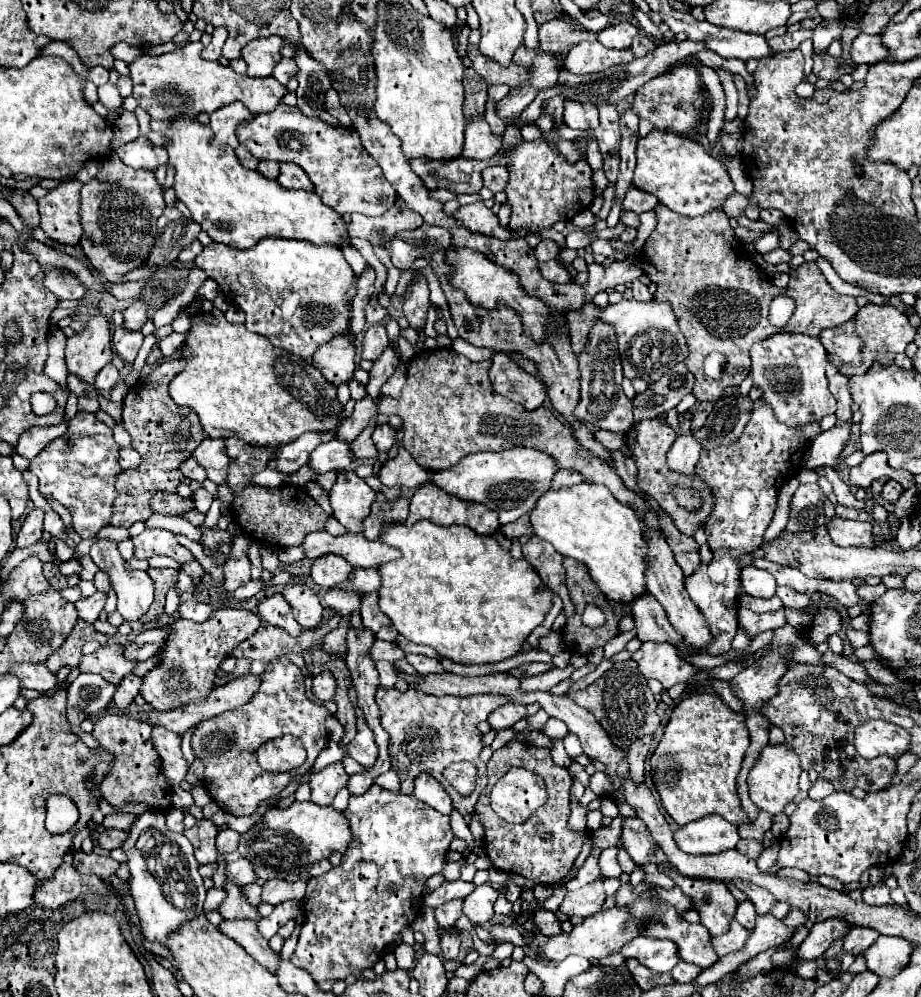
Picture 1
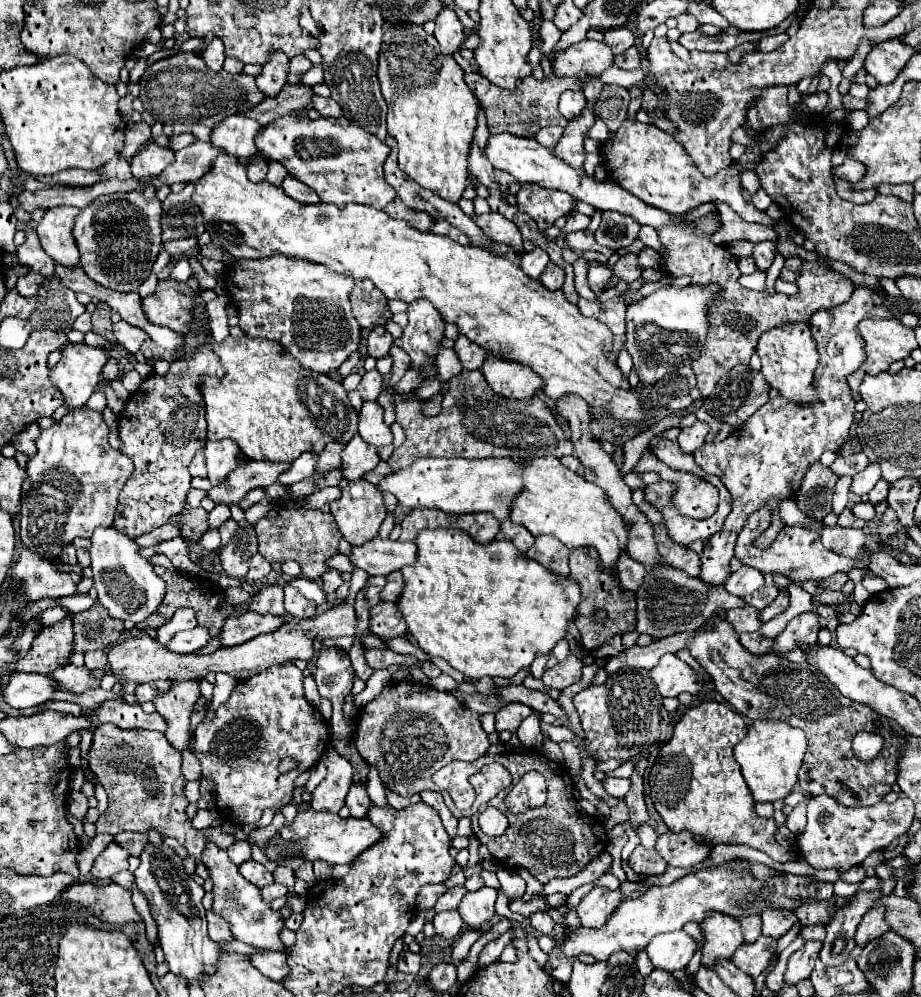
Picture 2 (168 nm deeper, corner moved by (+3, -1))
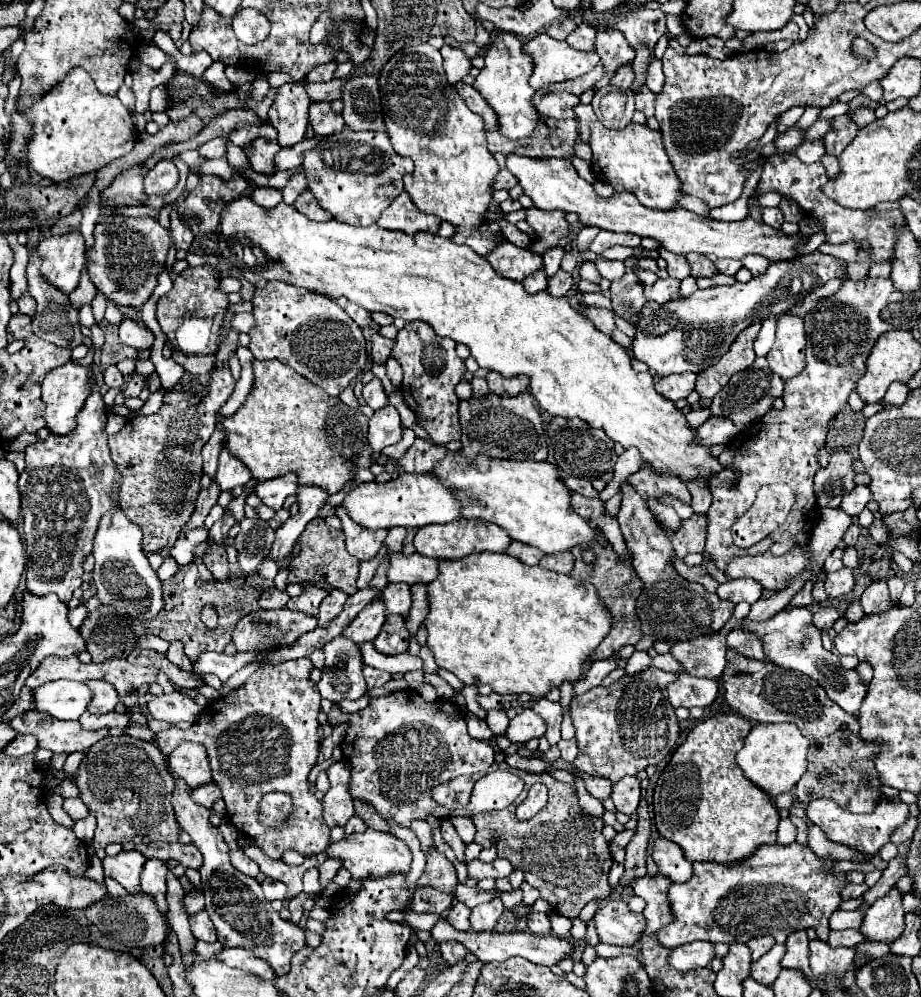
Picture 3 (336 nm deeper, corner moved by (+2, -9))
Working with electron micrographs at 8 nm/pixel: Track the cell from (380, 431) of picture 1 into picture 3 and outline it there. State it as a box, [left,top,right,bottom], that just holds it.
[368,405,402,453]

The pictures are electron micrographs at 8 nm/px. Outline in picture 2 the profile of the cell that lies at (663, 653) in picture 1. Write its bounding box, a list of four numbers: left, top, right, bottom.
[651,653,703,697]

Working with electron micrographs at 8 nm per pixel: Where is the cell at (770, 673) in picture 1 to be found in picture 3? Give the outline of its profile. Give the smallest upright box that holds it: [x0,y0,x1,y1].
[812,607,840,631]

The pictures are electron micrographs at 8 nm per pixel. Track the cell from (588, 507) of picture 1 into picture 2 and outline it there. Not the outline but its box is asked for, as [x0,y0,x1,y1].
[509,457,629,567]

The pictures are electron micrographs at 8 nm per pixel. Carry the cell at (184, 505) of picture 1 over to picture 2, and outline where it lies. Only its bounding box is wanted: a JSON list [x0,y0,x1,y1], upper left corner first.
[175,507,209,543]

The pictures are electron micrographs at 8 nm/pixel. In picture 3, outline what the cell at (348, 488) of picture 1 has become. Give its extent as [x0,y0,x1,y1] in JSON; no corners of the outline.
[336,505,388,561]

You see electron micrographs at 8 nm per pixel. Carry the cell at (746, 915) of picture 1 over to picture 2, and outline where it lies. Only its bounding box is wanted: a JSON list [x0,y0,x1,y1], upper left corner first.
[741,917,761,943]

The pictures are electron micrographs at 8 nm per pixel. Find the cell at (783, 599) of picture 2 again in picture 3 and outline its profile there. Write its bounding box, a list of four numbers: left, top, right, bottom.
[788,583,814,609]

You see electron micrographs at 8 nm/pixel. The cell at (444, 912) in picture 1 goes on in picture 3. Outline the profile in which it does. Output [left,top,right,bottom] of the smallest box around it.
[440,941,468,965]

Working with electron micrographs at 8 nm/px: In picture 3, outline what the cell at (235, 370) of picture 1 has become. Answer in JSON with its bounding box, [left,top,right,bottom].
[220,359,370,493]

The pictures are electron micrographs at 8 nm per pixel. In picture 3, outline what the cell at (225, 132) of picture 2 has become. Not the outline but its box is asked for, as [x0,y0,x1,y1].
[242,137,280,173]

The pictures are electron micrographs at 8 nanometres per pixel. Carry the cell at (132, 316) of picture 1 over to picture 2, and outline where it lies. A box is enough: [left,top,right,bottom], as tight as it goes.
[143,277,201,335]

